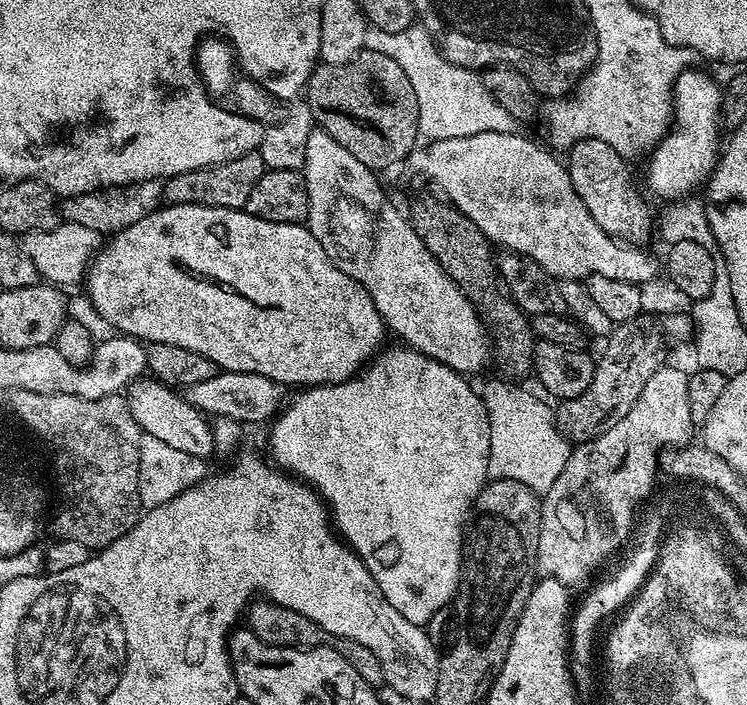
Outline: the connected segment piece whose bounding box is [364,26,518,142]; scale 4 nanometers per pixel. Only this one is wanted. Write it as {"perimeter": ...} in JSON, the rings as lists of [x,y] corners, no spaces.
{"perimeter":[[[371,26],[366,30],[364,39],[365,49],[369,52],[381,52],[390,54],[402,70],[406,70],[406,78],[410,78],[410,86],[414,86],[414,98],[418,98],[418,126],[420,136],[425,141],[445,140],[446,138],[470,138],[470,134],[502,134],[503,132],[517,131],[518,121],[494,98],[490,90],[486,90],[483,79],[473,69],[463,68],[454,62],[450,62],[441,54],[437,41],[432,41],[432,36],[424,28],[413,26],[406,30],[387,32]]]}

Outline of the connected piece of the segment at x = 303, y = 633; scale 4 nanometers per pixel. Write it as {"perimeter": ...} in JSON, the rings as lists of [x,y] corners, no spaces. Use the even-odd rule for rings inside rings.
{"perimeter":[[[256,598],[249,603],[246,609],[246,626],[258,638],[262,638],[262,642],[266,642],[270,646],[338,650],[338,654],[342,654],[342,658],[346,658],[346,662],[350,662],[350,666],[354,666],[354,670],[358,670],[358,674],[362,674],[362,678],[366,678],[370,687],[379,689],[384,684],[382,662],[378,662],[378,658],[374,658],[372,651],[366,650],[366,646],[358,646],[358,642],[350,642],[346,638],[322,630],[322,626],[318,626],[318,622],[306,618],[306,614],[302,614],[298,610],[278,606],[272,600]]]}

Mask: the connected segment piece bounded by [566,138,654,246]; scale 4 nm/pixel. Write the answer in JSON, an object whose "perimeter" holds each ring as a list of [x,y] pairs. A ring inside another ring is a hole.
{"perimeter":[[[586,138],[582,142],[567,149],[566,167],[570,174],[570,182],[582,198],[582,206],[590,210],[590,218],[606,230],[606,234],[615,236],[617,240],[633,246],[647,245],[648,235],[654,232],[654,216],[644,209],[644,200],[638,189],[632,185],[632,172],[628,169],[629,161],[614,150],[614,146],[606,146],[606,142],[598,142],[598,138]]]}

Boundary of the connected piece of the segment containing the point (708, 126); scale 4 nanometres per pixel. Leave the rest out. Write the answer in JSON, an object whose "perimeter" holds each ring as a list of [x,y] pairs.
{"perimeter":[[[689,70],[676,79],[674,119],[670,131],[652,149],[648,160],[648,188],[664,202],[680,202],[692,191],[703,189],[716,168],[722,151],[720,122],[721,85],[715,84],[704,72]]]}

